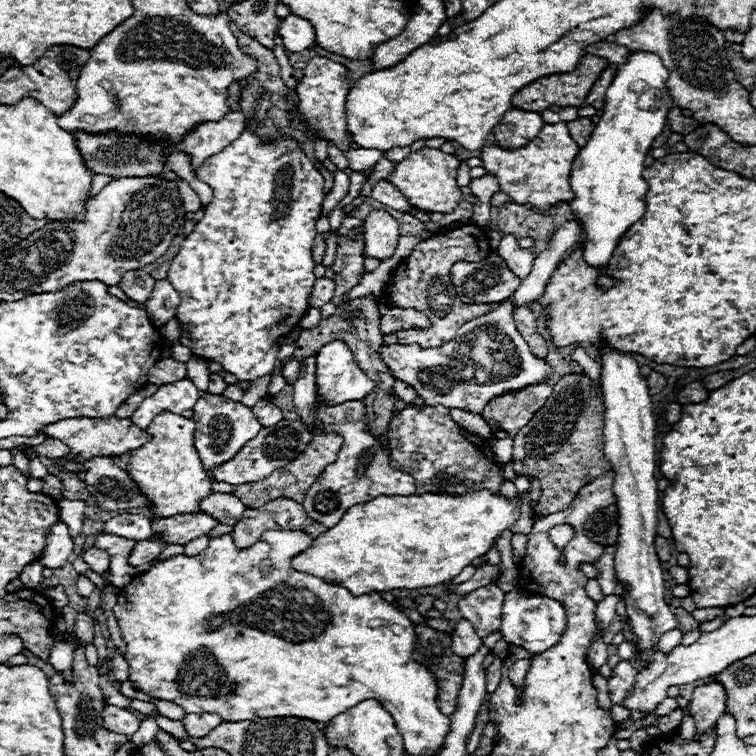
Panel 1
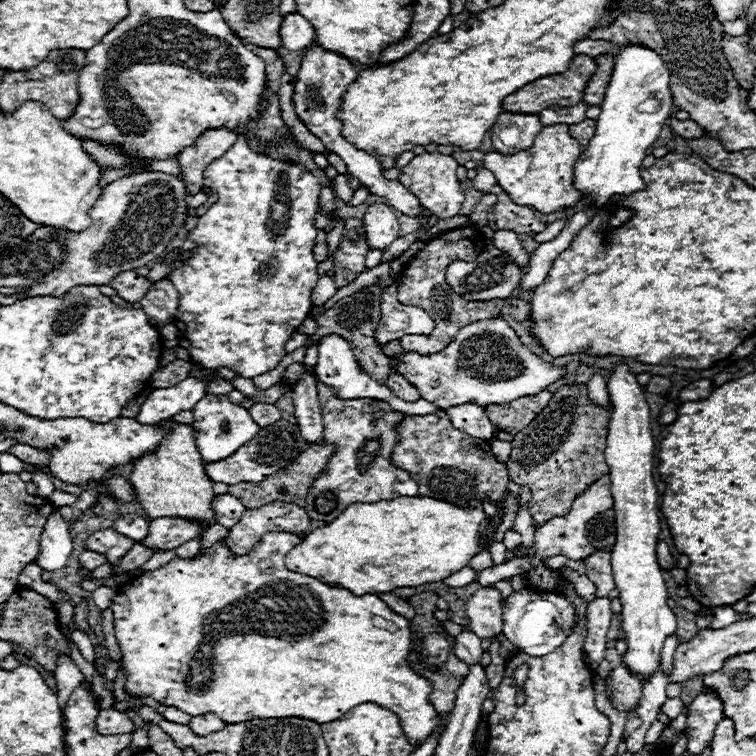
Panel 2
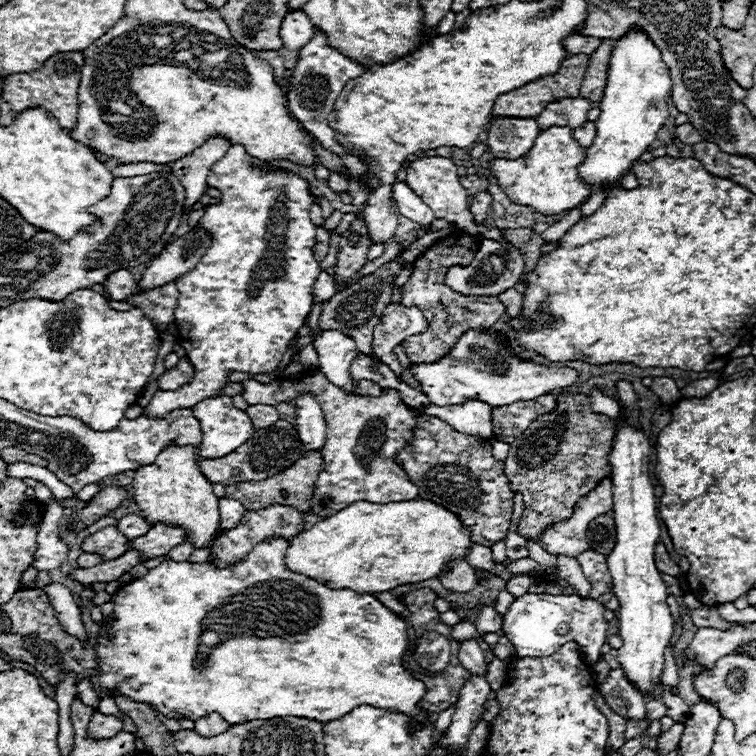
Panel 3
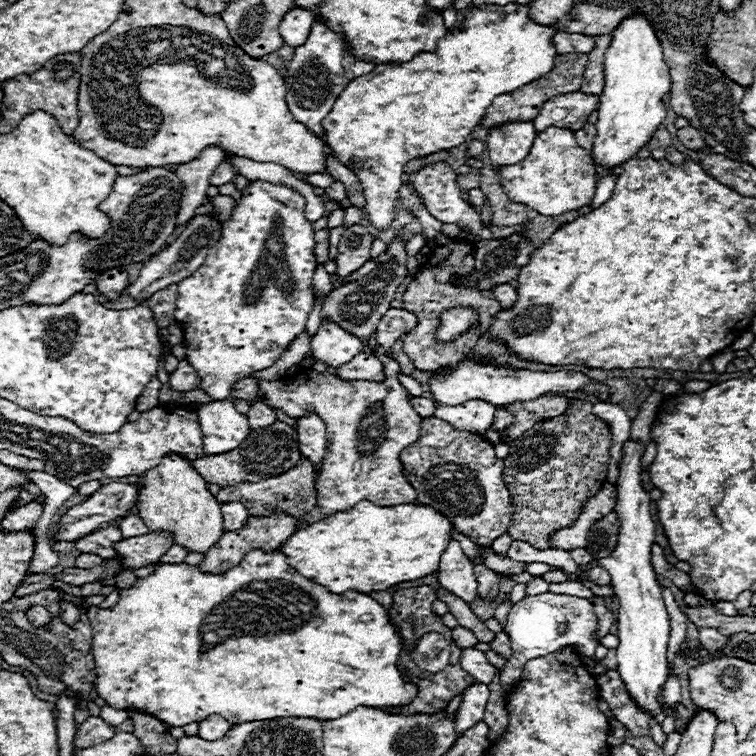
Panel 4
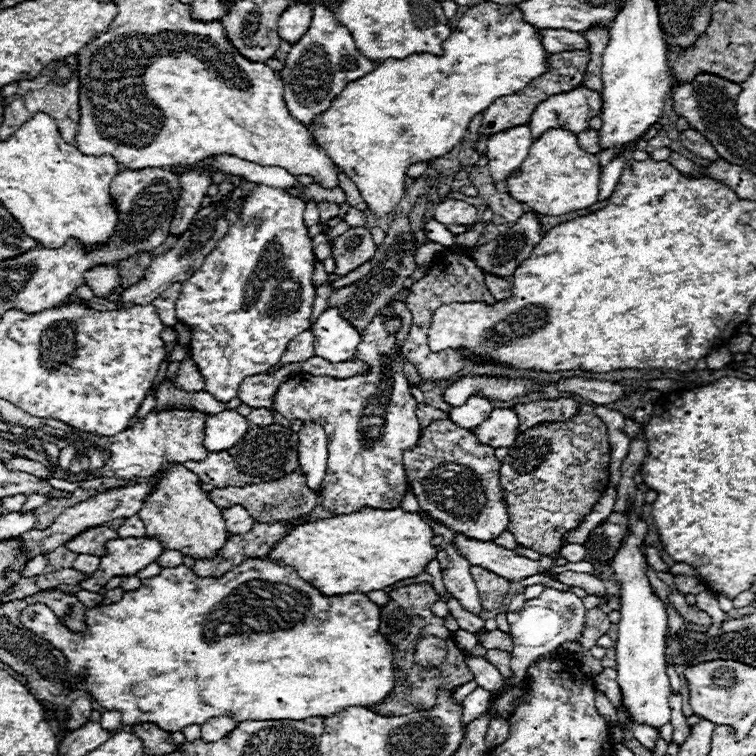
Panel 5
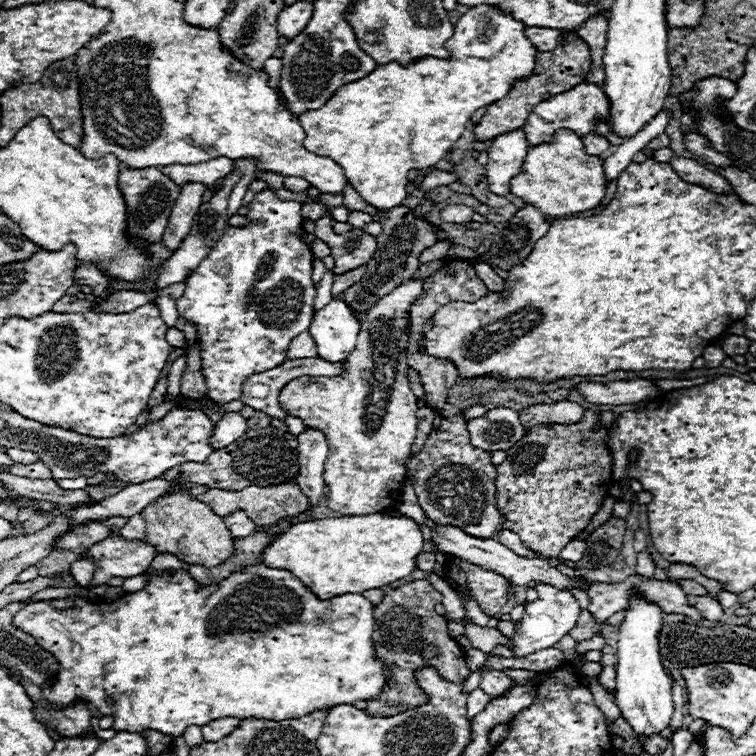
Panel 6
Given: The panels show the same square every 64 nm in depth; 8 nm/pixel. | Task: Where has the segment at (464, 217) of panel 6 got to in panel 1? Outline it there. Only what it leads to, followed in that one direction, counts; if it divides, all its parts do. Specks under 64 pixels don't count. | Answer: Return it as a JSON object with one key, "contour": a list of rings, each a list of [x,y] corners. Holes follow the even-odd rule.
{"contour":[[[422,148],[420,152],[412,152],[406,160],[396,164],[394,172],[388,180],[392,184],[396,184],[406,194],[410,204],[414,204],[416,208],[426,210],[426,212],[452,214],[458,208],[458,204],[462,202],[462,190],[456,184],[458,164],[460,162],[456,156],[444,154],[434,148]]]}

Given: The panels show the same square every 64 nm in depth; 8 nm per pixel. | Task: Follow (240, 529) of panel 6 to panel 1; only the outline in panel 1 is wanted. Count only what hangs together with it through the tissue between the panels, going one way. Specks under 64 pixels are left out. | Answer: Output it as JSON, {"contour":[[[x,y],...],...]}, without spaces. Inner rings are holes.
{"contour":[[[210,494],[208,498],[200,502],[200,506],[214,520],[218,520],[220,524],[228,524],[228,526],[234,526],[246,510],[242,500],[232,494]]]}

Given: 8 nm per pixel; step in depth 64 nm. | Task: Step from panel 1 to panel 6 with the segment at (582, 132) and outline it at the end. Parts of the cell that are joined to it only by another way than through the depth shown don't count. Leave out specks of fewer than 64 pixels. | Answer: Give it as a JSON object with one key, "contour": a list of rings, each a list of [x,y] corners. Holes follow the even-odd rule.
{"contour":[[[590,132],[588,136],[582,138],[584,140],[584,148],[588,154],[592,156],[600,156],[602,152],[606,152],[610,148],[610,142],[604,136],[598,136],[596,132]]]}

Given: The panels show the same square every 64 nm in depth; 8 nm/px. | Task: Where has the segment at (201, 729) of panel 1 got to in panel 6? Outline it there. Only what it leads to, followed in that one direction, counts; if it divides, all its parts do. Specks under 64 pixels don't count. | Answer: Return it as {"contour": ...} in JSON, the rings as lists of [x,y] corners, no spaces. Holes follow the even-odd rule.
{"contour":[[[220,718],[220,720],[212,720],[206,726],[202,726],[202,736],[206,742],[216,742],[222,740],[224,736],[228,736],[232,730],[236,730],[240,726],[238,718]]]}

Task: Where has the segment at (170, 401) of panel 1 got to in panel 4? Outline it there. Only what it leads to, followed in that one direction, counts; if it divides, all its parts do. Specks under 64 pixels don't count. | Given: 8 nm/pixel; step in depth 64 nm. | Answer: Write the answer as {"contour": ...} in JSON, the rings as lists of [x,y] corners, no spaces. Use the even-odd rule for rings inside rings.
{"contour":[[[224,160],[218,168],[216,168],[216,174],[210,176],[210,184],[212,186],[220,186],[220,184],[226,184],[226,182],[232,182],[232,178],[236,176],[238,172],[232,170],[232,166]],[[250,182],[246,190],[242,190],[242,200],[236,204],[234,208],[234,214],[232,214],[232,220],[224,222],[222,224],[222,238],[218,240],[218,244],[214,248],[210,248],[204,264],[190,276],[190,278],[184,278],[180,284],[178,284],[178,300],[176,300],[176,310],[174,310],[174,318],[176,322],[182,326],[184,330],[184,346],[186,346],[186,360],[196,368],[198,376],[202,378],[202,384],[200,388],[204,392],[208,392],[214,400],[226,400],[230,398],[230,392],[232,392],[232,386],[242,380],[244,376],[250,376],[254,372],[260,372],[264,368],[270,368],[280,356],[282,352],[288,348],[288,344],[300,334],[306,330],[306,320],[308,320],[308,314],[314,306],[314,288],[312,288],[312,276],[316,272],[316,256],[314,256],[314,230],[312,230],[312,224],[304,218],[304,206],[306,206],[306,200],[304,196],[300,196],[298,192],[294,192],[292,188],[286,188],[286,186],[274,186],[274,184],[268,184],[268,182]]]}

